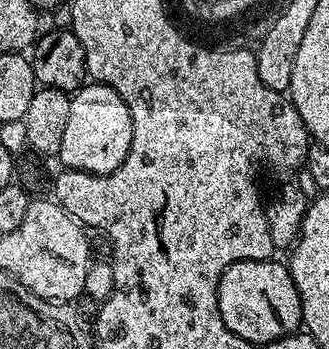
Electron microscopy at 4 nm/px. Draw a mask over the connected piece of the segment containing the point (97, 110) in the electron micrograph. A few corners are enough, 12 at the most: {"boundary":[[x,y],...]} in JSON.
{"boundary":[[114,88],[71,95],[61,167],[113,174],[132,139]]}

